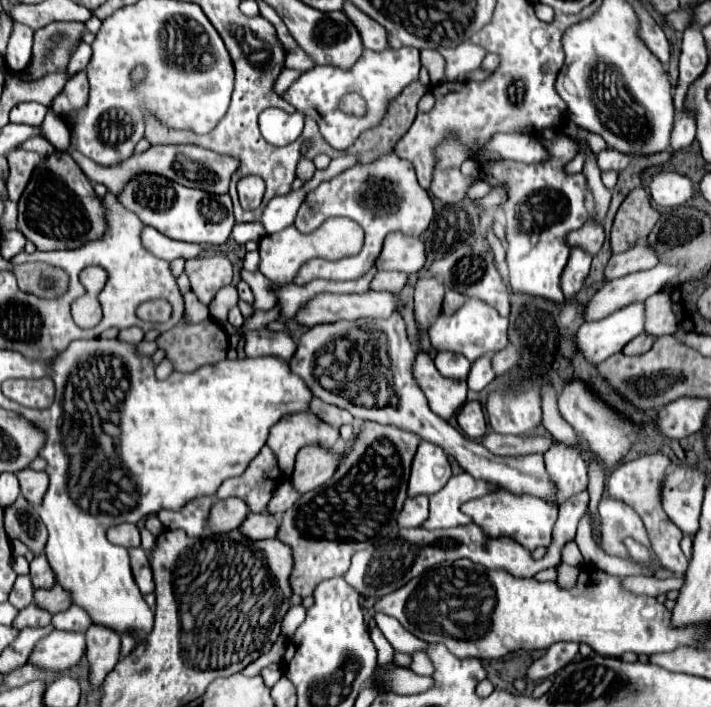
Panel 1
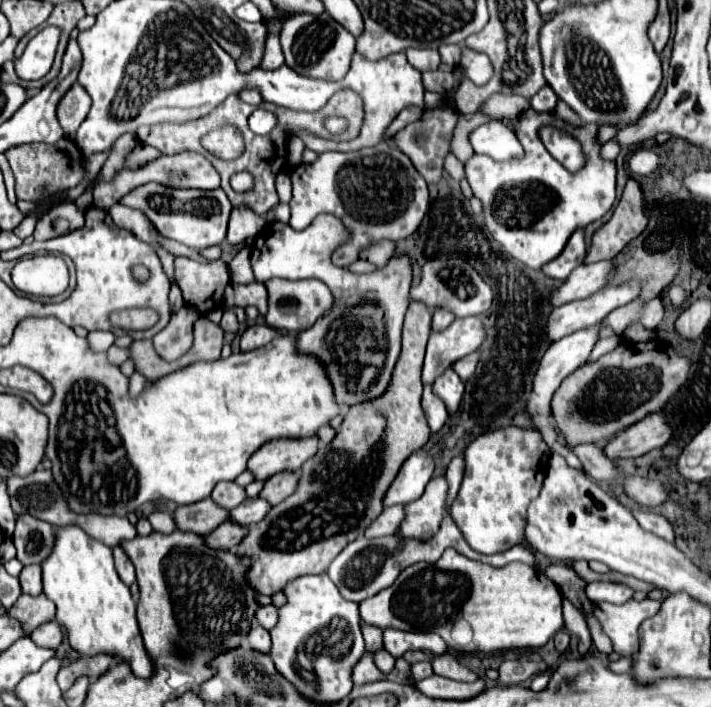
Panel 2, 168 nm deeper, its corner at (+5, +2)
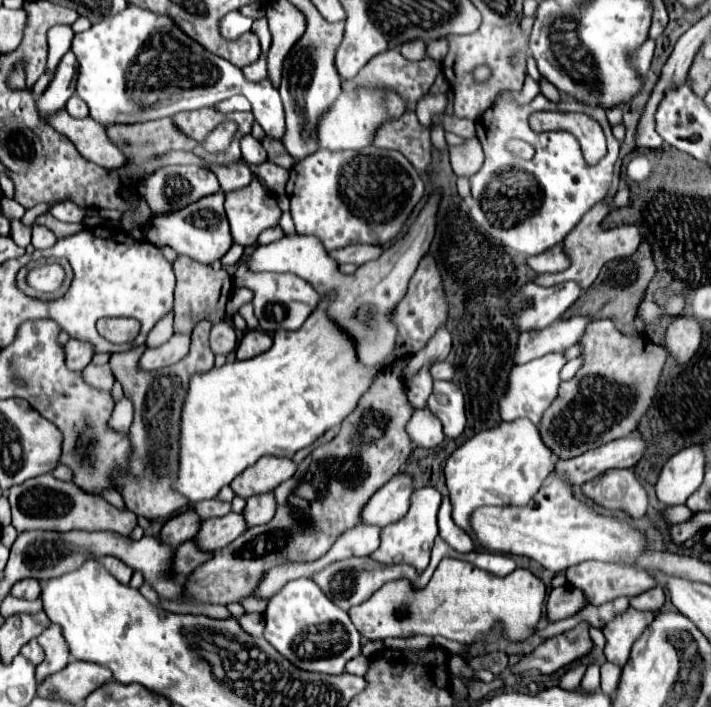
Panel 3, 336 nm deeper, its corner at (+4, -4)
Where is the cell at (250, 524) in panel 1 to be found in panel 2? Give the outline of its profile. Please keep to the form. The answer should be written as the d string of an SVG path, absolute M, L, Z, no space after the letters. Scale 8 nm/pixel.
M222 523L220 527L216 527L216 531L204 535L204 543L208 543L208 547L216 547L218 551L228 551L236 549L244 535L246 535L244 527L236 523Z

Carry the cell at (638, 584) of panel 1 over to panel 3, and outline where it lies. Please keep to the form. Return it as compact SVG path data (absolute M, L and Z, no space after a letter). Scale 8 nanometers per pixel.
M573 585L557 587L549 593L547 617L551 621L559 621L559 619L577 615L587 605L589 605L589 601L585 601L585 593L581 593L581 589L575 589Z

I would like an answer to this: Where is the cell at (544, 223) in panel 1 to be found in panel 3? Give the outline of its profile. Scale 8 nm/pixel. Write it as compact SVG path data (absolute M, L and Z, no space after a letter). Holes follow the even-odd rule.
M501 95L477 121L477 137L485 151L485 163L481 171L469 179L475 199L471 215L475 223L481 225L491 237L501 239L525 257L541 255L561 243L567 233L581 221L581 217L597 203L603 203L609 195L613 183L613 167L619 155L619 143L611 135L611 127L601 109L585 109L585 105L577 105L573 99L561 101L561 105L553 105L543 95L537 95L525 107L517 107L509 95ZM535 111L585 113L593 117L599 121L603 131L607 131L607 155L595 167L587 167L579 143L571 133L535 133L529 129L529 117ZM509 139L523 139L531 143L535 147L535 157L527 163L515 161L515 157L505 151L505 141Z

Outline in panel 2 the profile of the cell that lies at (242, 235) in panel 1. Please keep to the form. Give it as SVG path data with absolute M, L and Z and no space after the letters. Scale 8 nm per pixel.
M234 207L230 213L228 223L228 241L230 243L242 243L250 237L256 237L266 227L266 219L256 215L254 211L248 211L248 207Z

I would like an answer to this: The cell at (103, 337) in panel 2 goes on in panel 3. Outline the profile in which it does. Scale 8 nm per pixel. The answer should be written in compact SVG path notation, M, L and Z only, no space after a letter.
M71 339L65 345L65 361L67 361L69 369L73 369L73 371L83 371L91 363L93 355L95 355L95 349L87 341Z

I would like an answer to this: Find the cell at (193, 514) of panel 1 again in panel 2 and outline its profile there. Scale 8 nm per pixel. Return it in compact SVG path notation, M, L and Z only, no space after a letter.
M154 511L154 513L148 515L148 521L152 523L154 531L160 531L160 533L172 533L172 531L176 531L174 517L168 511Z

